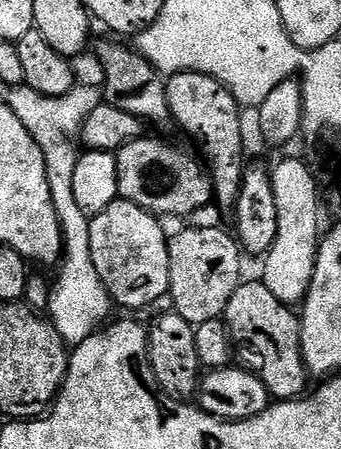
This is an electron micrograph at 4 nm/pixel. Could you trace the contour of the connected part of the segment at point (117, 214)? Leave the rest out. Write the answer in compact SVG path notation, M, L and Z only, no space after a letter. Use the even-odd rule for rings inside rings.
M121 198L112 202L108 210L90 221L90 245L92 246L92 266L100 274L102 285L108 290L111 301L122 308L146 308L157 305L161 296L170 290L170 250L168 232L162 229L163 221L151 212Z

